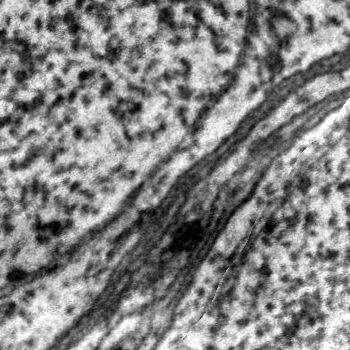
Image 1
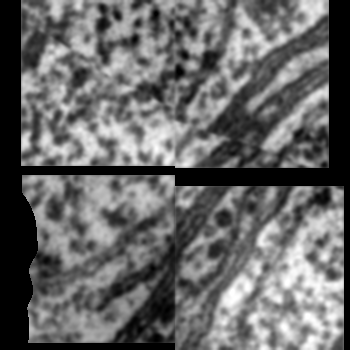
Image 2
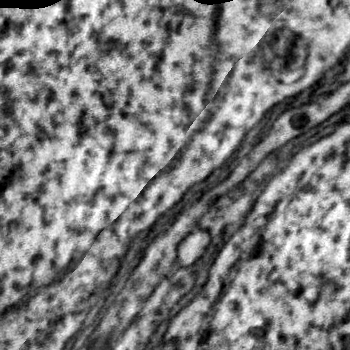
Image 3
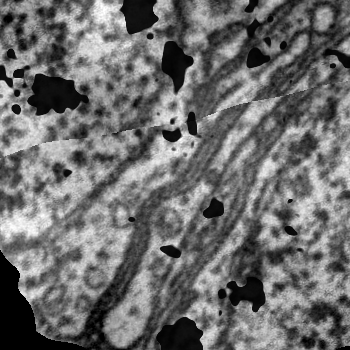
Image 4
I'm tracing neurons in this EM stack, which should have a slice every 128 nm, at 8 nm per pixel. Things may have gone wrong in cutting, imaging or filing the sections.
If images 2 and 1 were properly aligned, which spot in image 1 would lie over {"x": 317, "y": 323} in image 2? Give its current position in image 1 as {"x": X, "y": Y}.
{"x": 292, "y": 301}

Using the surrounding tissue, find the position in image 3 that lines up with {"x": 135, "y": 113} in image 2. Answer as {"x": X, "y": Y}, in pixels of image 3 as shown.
{"x": 51, "y": 180}

